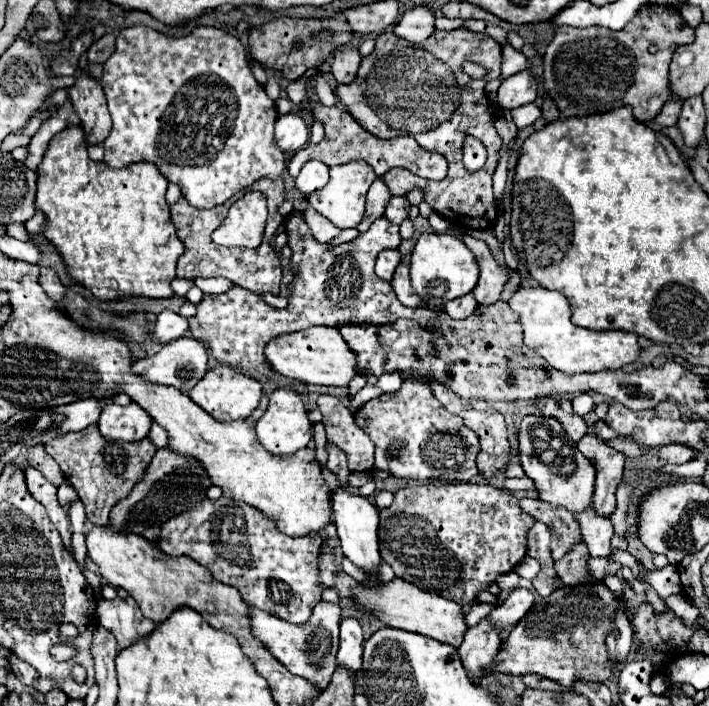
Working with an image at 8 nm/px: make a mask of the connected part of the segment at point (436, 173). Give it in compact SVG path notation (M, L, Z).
M321 103L313 105L313 119L321 121L325 125L325 137L321 143L317 143L315 147L303 147L299 149L291 163L289 163L289 175L295 179L301 171L301 167L309 161L309 159L319 159L323 163L331 165L343 165L343 163L351 163L351 161L365 161L367 165L373 167L373 171L377 175L385 175L389 169L393 167L403 167L409 169L411 173L425 177L425 179L433 179L433 181L441 181L447 175L447 161L437 155L437 153L429 153L425 149L421 149L417 145L417 141L413 141L411 137L397 137L397 139L377 139L371 133L367 133L343 107L335 105L335 107L325 107Z

